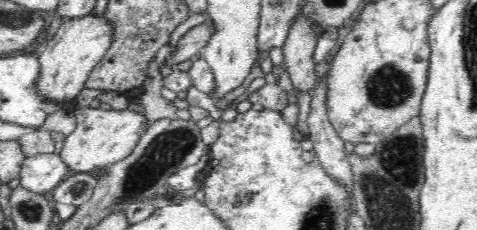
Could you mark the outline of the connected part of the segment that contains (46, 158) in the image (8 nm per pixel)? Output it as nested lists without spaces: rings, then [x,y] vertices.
[[[34,154],[21,161],[19,187],[30,194],[50,196],[52,190],[67,176],[70,176],[70,172],[58,154]]]

